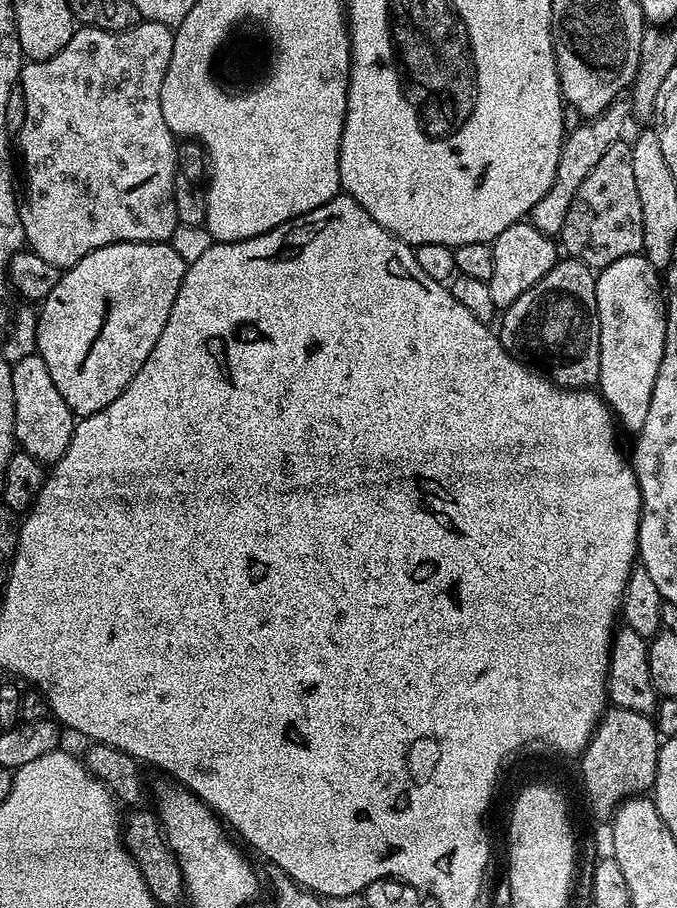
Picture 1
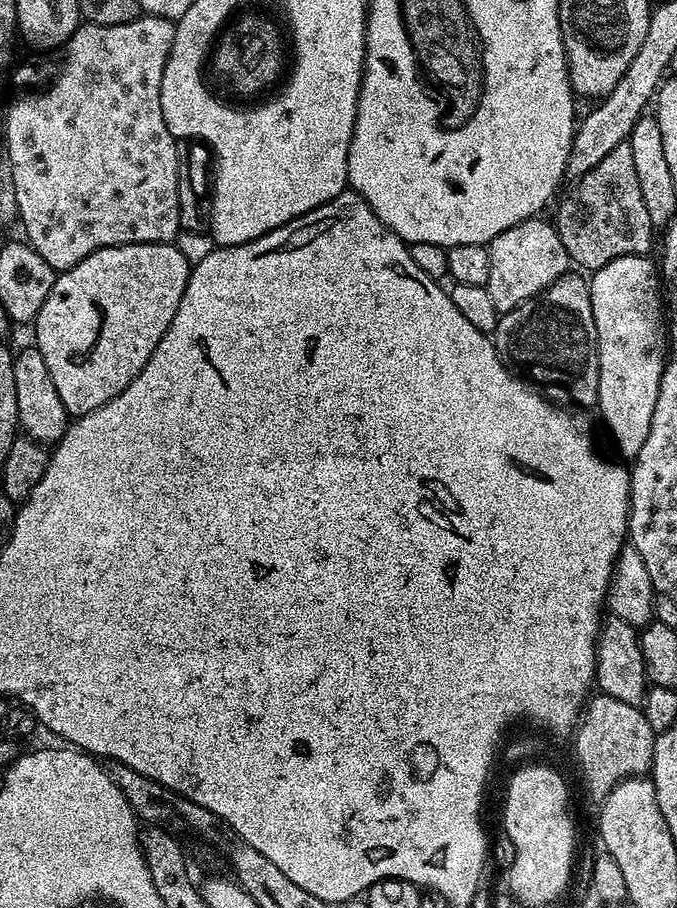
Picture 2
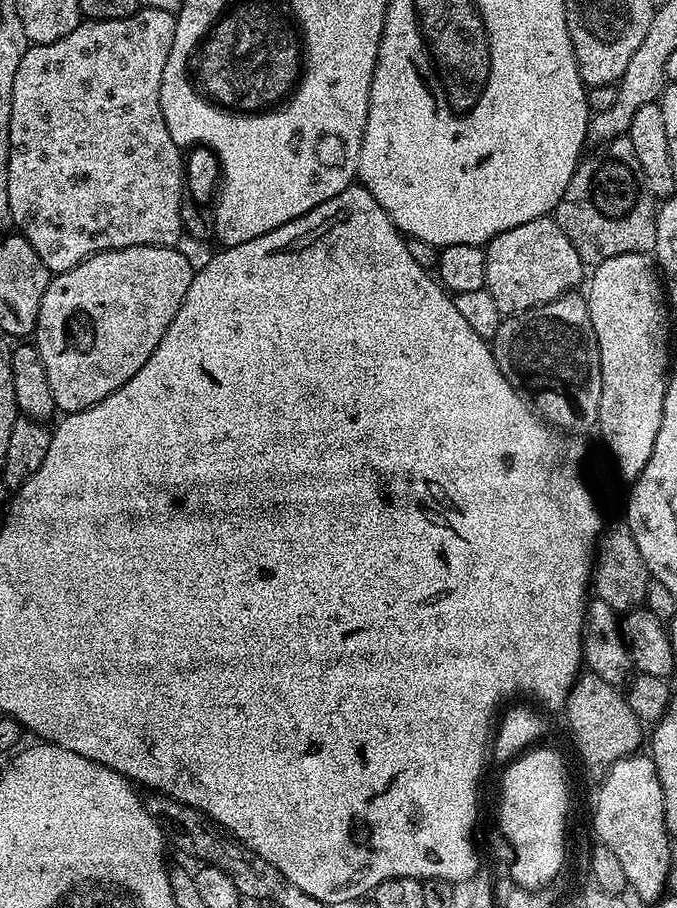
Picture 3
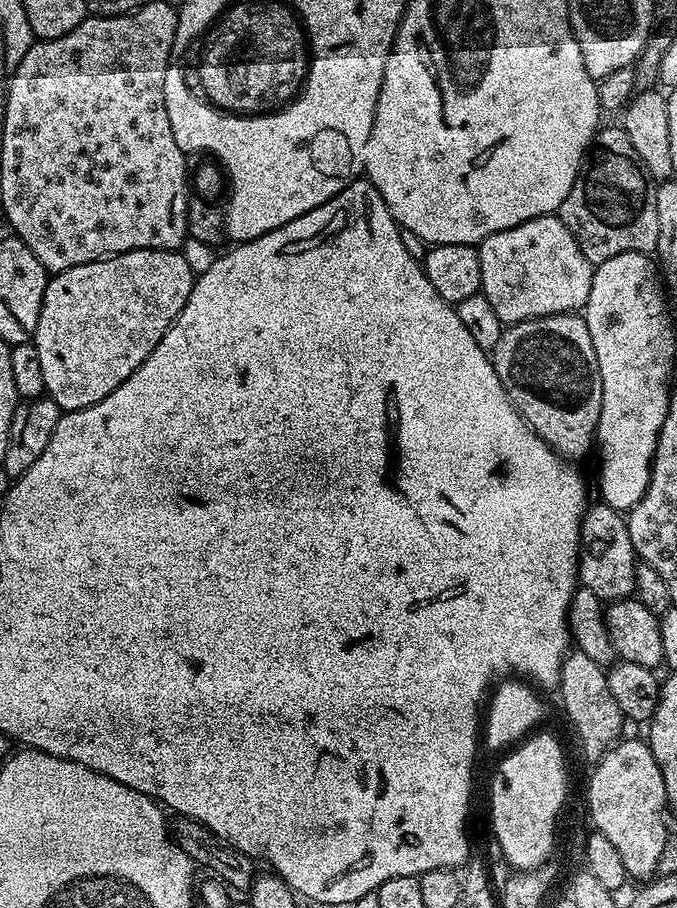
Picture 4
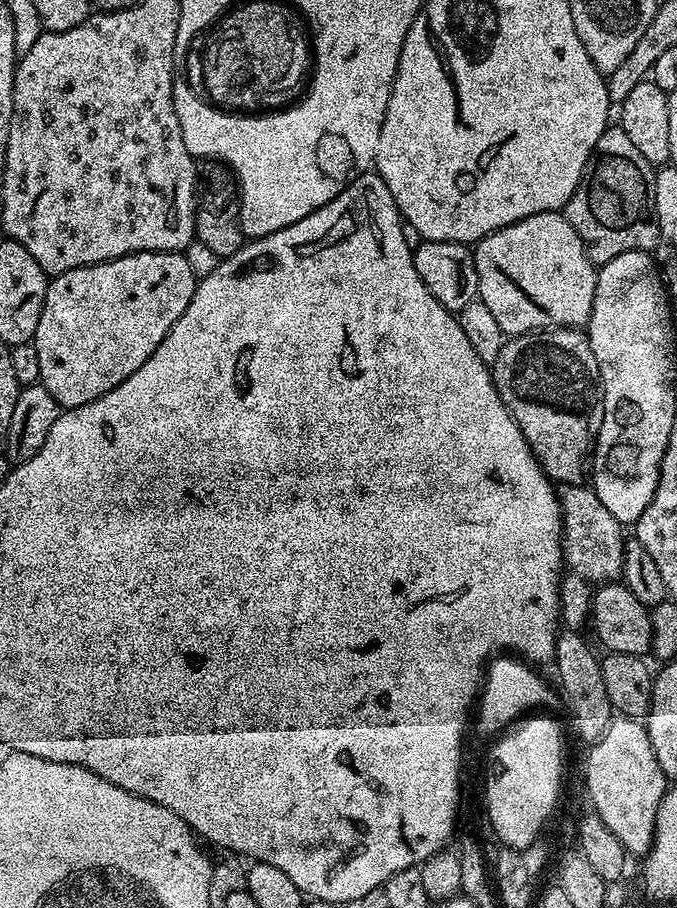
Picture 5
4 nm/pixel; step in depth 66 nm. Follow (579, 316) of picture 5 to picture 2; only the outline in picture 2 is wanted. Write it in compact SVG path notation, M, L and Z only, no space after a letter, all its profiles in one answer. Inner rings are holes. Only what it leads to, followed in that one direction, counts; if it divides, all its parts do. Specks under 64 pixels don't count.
M533 218L530 220L523 220L518 222L518 226L510 226L510 230L502 230L502 234L498 234L498 238L491 240L488 245L486 245L488 253L490 254L490 282L488 283L487 290L490 294L491 300L494 302L497 312L503 314L514 310L522 302L527 300L532 300L539 294L539 292L545 292L547 288L550 287L558 278L562 278L569 271L570 261L568 255L566 254L566 246L562 246L562 238L558 234L555 223L549 222L548 224L544 221L544 218Z

